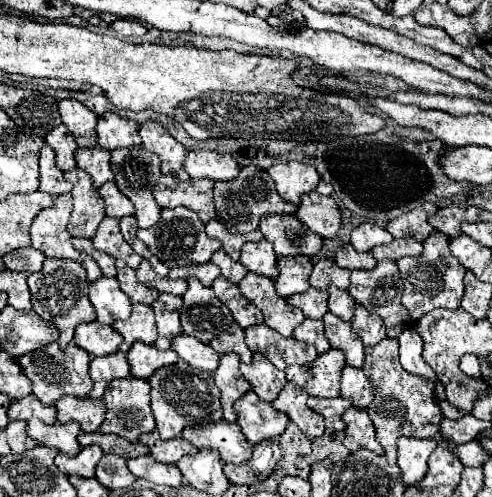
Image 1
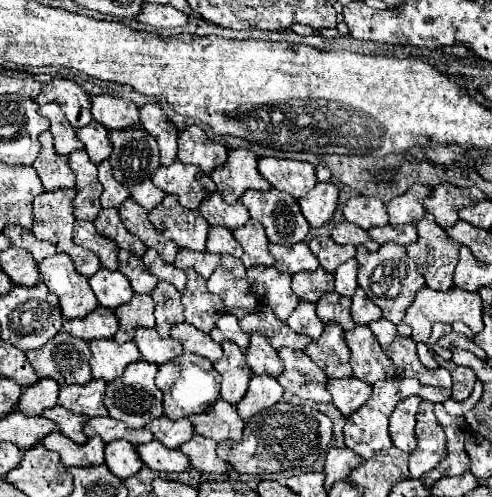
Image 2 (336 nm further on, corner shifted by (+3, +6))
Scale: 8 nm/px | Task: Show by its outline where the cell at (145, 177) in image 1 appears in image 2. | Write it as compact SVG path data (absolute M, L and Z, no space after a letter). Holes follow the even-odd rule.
M125 128L125 130L109 132L109 140L113 144L113 152L109 156L109 162L113 166L115 178L129 188L131 198L139 206L143 206L147 212L153 210L163 200L163 192L157 190L155 184L151 182L153 172L159 168L159 150L157 150L155 138L149 132L145 132L143 128Z

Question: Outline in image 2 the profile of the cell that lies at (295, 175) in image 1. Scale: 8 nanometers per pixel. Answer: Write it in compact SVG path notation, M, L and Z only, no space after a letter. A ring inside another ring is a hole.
M259 158L259 174L277 190L295 198L307 194L315 184L315 166L285 158Z

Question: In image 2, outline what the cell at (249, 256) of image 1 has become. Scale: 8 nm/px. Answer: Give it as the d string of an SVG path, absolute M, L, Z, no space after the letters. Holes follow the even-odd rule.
M249 220L249 224L243 224L241 228L237 228L233 232L233 236L245 250L243 256L241 256L245 268L257 266L257 264L263 264L263 266L273 266L275 264L273 256L267 250L269 240L265 236L265 230L263 230L261 222Z

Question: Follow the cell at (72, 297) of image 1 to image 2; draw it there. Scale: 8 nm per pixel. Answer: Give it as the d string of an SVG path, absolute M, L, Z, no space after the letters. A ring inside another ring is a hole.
M55 254L39 264L41 282L59 298L65 318L81 318L97 308L97 298L89 280L79 274L67 254Z

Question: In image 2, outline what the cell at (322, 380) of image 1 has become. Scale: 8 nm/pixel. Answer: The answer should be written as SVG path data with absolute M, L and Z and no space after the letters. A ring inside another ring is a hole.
M325 324L323 334L313 340L305 354L329 376L329 378L349 378L353 376L349 364L349 348L345 344L343 328L339 324Z

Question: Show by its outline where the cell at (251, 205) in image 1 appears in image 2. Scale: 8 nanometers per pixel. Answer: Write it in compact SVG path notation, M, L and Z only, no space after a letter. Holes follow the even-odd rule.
M247 148L229 150L225 164L213 170L211 180L215 182L223 200L229 204L239 200L247 188L255 188L255 190L271 188L265 182L265 178L261 178L261 174L257 172L257 156Z

